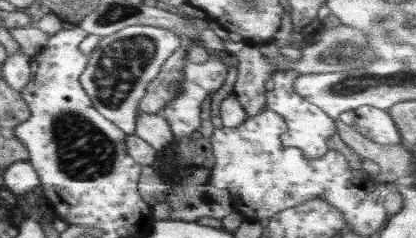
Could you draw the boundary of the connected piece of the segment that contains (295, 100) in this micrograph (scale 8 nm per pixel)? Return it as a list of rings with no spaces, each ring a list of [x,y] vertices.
[[[287,69],[286,71],[275,71],[272,76],[273,89],[265,92],[265,105],[274,112],[284,117],[286,122],[286,131],[280,137],[280,141],[284,147],[296,147],[304,149],[304,156],[306,158],[323,157],[324,153],[328,152],[326,140],[337,133],[336,123],[334,120],[324,113],[320,107],[310,103],[304,99],[302,95],[298,95],[296,91],[292,90],[294,79],[299,75],[295,69]]]

